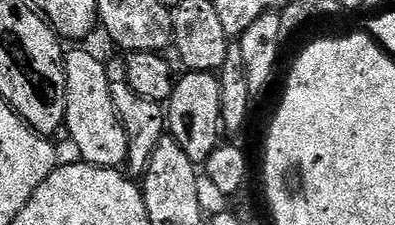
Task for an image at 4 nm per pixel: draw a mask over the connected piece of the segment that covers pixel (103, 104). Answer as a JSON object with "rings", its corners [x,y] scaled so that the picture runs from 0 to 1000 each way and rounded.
{"rings":[[[208,204],[165,236],[167,271],[167,547],[165,582],[177,582],[177,622],[205,707],[233,738],[306,751],[324,684],[324,596],[284,471],[284,400],[273,364],[266,280],[246,267]]]}

